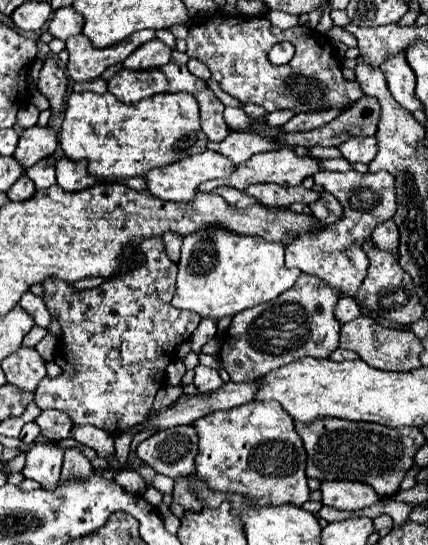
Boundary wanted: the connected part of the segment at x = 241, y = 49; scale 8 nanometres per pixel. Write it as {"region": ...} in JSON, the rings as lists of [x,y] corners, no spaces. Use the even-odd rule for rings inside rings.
{"region":[[[216,16],[210,22],[200,22],[192,26],[186,42],[186,54],[190,58],[202,60],[210,68],[212,78],[220,84],[224,92],[228,92],[244,104],[252,102],[264,106],[266,112],[292,110],[294,114],[298,114],[302,110],[344,110],[364,96],[358,80],[344,80],[332,56],[332,44],[326,40],[326,36],[320,36],[310,28],[294,26],[282,30],[270,26],[270,22],[264,16]],[[284,40],[288,40],[296,48],[294,58],[286,66],[270,66],[270,48]],[[310,96],[314,96],[312,102],[308,100]]]}

